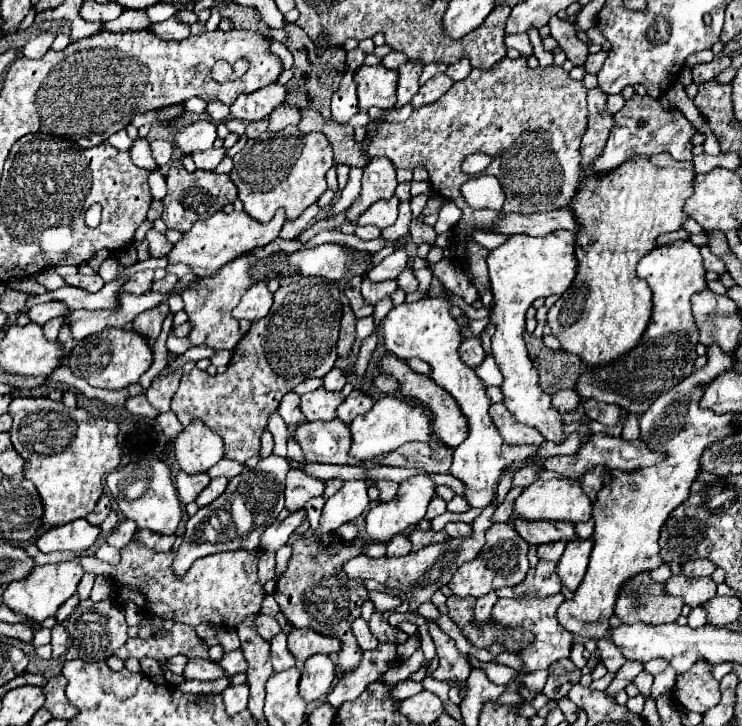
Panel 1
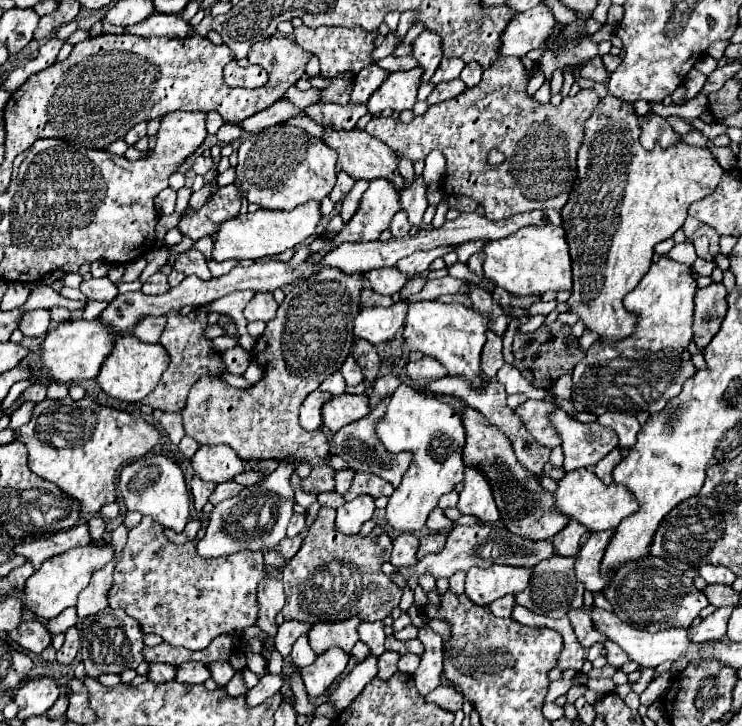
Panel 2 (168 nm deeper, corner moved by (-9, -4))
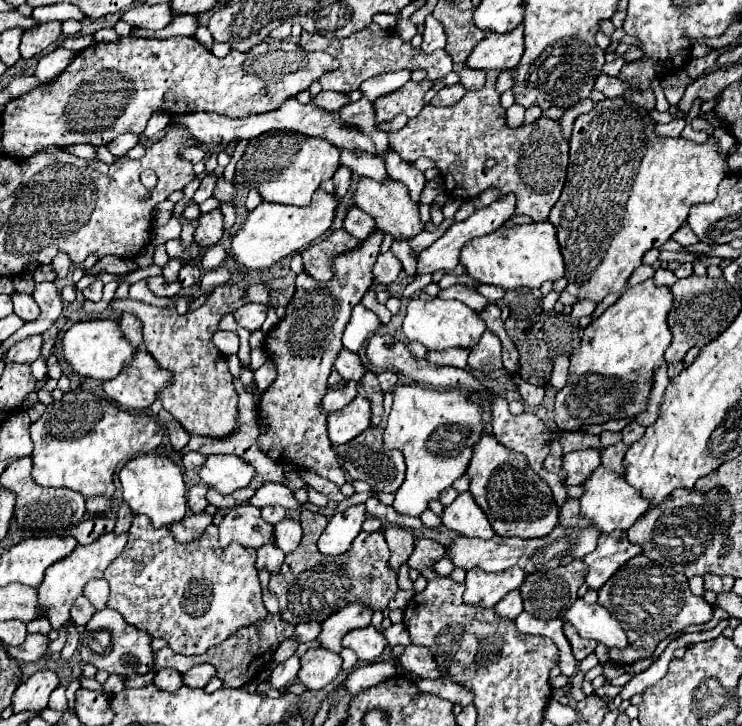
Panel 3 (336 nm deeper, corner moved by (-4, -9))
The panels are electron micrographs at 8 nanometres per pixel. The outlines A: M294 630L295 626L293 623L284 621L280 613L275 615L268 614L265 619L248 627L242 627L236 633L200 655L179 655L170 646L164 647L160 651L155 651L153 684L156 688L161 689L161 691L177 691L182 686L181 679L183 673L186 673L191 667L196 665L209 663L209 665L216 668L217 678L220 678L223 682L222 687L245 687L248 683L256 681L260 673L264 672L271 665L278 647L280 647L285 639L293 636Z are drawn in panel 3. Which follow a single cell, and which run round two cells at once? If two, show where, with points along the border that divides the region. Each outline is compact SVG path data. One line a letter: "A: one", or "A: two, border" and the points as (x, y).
A: two, border (155, 671), (158, 668), (169, 667), (181, 674)

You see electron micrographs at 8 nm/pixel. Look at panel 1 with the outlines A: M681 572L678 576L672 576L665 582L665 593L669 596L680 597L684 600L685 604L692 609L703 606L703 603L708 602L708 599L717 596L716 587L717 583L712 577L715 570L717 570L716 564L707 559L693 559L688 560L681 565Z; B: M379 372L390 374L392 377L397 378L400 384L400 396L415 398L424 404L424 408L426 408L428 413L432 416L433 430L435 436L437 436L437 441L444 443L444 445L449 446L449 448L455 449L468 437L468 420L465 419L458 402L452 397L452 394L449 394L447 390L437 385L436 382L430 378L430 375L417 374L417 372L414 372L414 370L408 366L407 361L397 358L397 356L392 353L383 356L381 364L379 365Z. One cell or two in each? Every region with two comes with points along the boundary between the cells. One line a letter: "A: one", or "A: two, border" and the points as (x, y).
A: two, border (682, 574), (696, 576), (710, 577)
B: one

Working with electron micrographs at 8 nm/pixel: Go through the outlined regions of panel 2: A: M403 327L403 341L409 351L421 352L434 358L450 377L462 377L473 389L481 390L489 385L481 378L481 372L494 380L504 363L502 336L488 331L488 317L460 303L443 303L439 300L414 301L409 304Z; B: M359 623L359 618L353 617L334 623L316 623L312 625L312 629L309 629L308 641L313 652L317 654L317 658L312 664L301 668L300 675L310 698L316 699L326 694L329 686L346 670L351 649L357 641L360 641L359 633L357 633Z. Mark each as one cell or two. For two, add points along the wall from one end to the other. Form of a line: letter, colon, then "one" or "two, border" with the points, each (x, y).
A: two, border (488, 331), (485, 334), (485, 341), (479, 355), (480, 369), (482, 371)
B: two, border (317, 655), (332, 646), (340, 647), (349, 655)

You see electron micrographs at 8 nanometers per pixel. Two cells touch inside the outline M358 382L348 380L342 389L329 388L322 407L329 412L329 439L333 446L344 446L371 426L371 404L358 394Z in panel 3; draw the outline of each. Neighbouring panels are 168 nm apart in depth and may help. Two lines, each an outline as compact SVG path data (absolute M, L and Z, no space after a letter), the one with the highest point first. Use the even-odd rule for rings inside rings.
M348 380L342 389L329 388L327 395L323 397L322 407L329 414L344 409L359 395L357 384L356 381Z
M358 395L347 407L332 412L327 419L329 439L333 446L344 446L371 426L371 404Z

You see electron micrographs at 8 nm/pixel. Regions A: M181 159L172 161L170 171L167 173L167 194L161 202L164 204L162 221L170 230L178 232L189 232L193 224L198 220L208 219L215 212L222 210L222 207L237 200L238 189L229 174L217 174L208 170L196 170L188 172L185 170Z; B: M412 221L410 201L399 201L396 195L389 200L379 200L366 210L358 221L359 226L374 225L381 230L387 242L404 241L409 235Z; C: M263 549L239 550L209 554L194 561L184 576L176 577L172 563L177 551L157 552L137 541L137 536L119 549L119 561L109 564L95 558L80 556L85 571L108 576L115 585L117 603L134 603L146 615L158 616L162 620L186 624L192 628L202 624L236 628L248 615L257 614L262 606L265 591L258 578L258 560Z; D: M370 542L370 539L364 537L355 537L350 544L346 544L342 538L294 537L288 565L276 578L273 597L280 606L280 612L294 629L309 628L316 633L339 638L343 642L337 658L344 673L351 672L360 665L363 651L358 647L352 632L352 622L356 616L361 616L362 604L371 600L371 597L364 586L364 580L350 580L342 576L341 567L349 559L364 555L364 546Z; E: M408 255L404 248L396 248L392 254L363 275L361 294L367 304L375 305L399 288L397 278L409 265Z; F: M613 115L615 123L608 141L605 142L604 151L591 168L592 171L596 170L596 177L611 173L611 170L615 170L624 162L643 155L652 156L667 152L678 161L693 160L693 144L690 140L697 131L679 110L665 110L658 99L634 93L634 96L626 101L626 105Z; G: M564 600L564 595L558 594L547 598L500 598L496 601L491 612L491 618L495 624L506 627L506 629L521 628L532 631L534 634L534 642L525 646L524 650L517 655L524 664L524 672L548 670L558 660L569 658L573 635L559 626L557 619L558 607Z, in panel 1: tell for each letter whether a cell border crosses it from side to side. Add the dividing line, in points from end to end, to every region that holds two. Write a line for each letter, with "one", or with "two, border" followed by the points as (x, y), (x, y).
A: one
B: two, border (399, 201), (396, 218), (381, 231)
C: one
D: one
E: two, border (365, 274), (373, 281), (396, 279)
F: one
G: one

